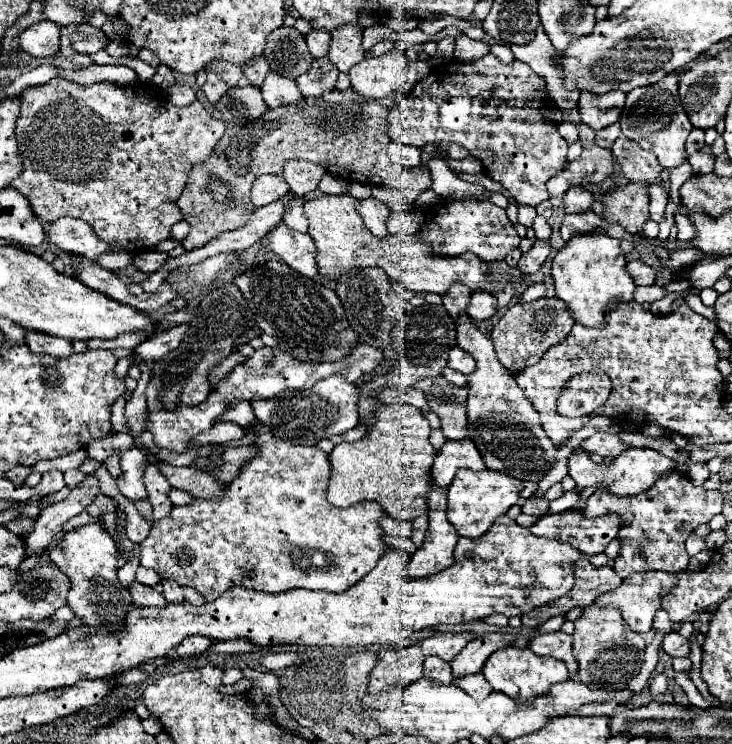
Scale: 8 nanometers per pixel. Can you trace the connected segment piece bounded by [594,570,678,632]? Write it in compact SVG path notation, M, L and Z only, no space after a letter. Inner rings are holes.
M660 570L638 572L638 574L632 574L630 578L626 578L616 590L598 596L594 600L594 604L600 604L600 606L616 606L622 612L624 622L632 630L636 630L636 632L648 632L652 628L654 612L660 608L662 596L670 590L670 584L676 584L676 582L678 582L678 578L672 572L660 572Z

